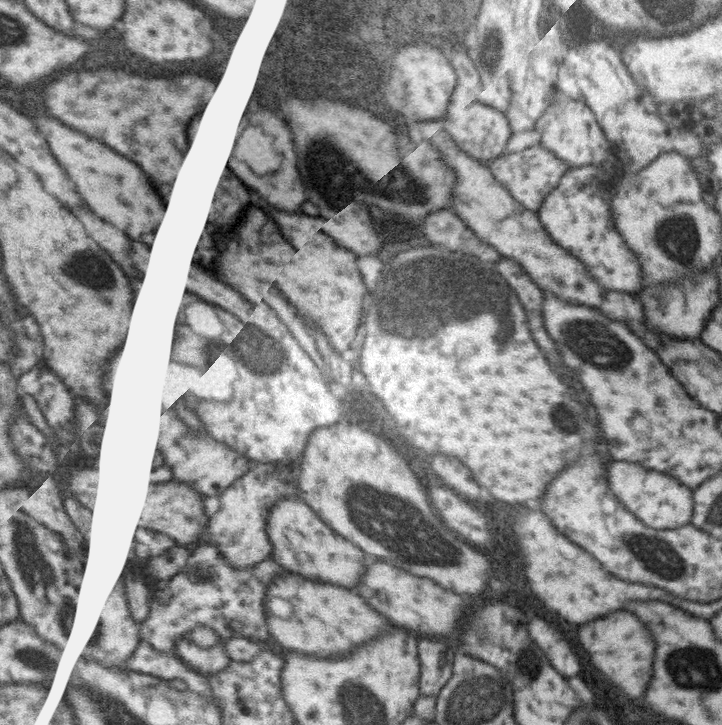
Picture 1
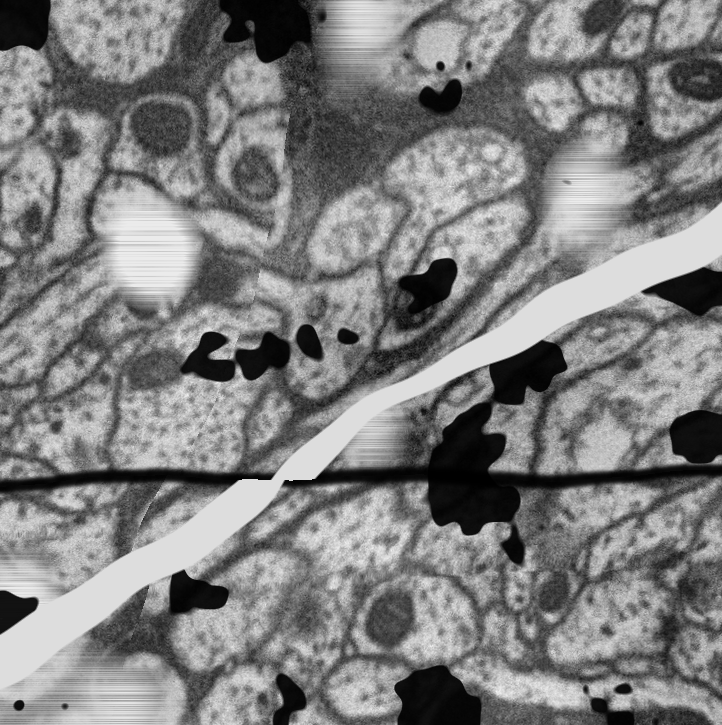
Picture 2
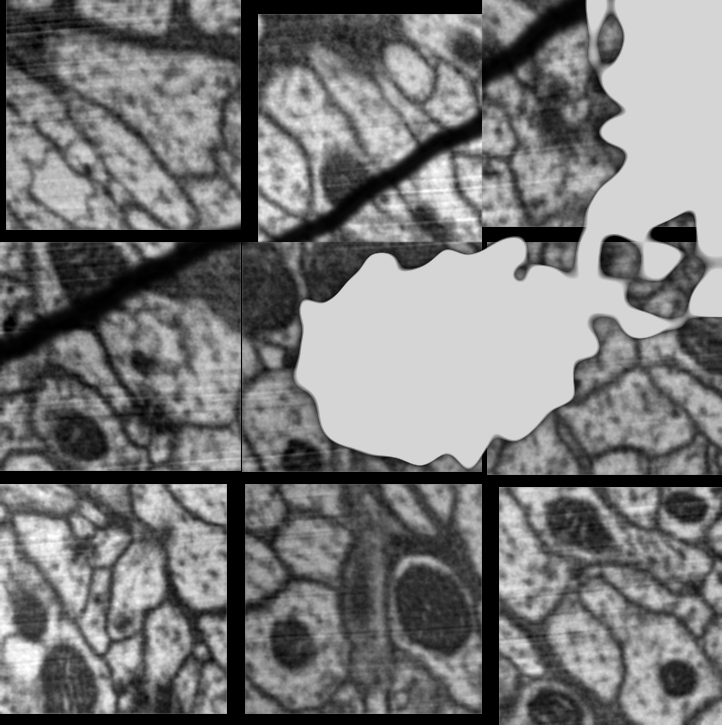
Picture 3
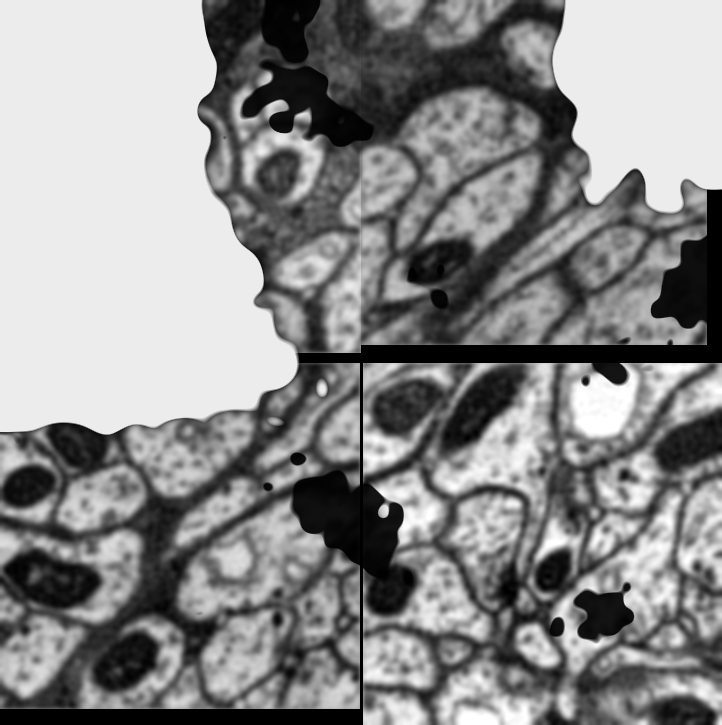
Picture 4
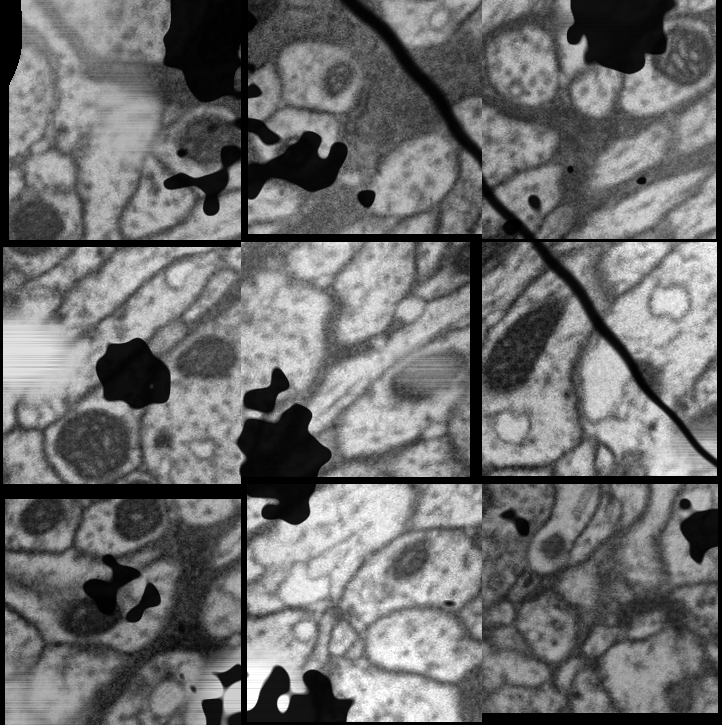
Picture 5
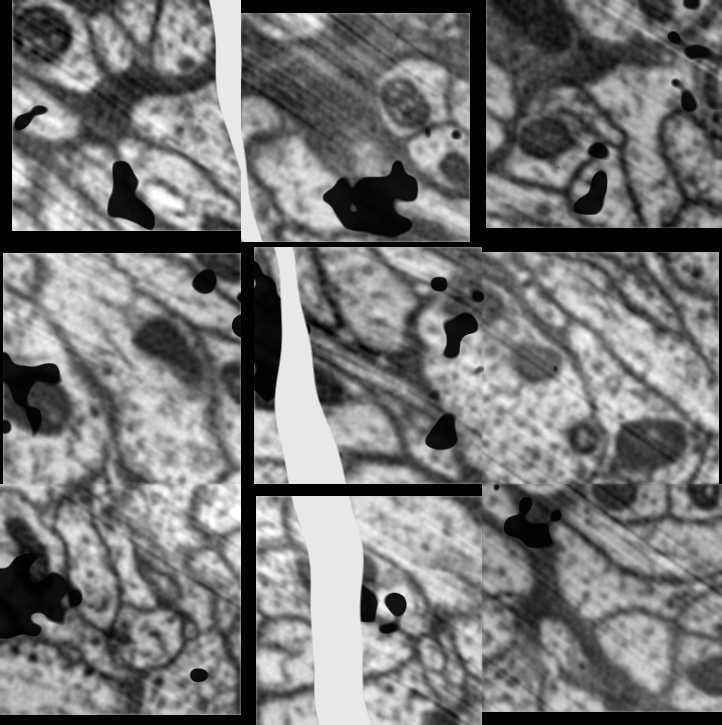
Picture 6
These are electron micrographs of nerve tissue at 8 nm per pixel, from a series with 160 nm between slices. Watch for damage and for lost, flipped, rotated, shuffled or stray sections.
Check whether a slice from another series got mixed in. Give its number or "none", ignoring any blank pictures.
none

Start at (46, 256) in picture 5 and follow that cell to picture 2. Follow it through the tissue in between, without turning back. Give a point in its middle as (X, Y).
(27, 194)

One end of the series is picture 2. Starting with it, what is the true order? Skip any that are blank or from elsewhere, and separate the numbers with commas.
2, 4, 5, 6, 1, 3

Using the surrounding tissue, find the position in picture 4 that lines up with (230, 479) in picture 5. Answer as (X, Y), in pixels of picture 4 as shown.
(222, 462)

